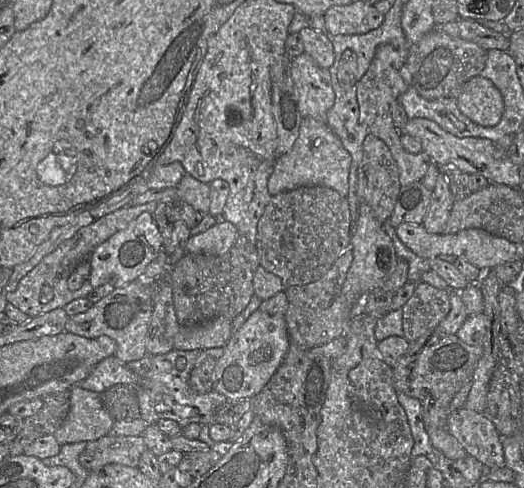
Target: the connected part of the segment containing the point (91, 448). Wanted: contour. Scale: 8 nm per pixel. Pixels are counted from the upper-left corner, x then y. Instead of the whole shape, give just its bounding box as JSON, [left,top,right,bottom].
[79,435,148,471]

